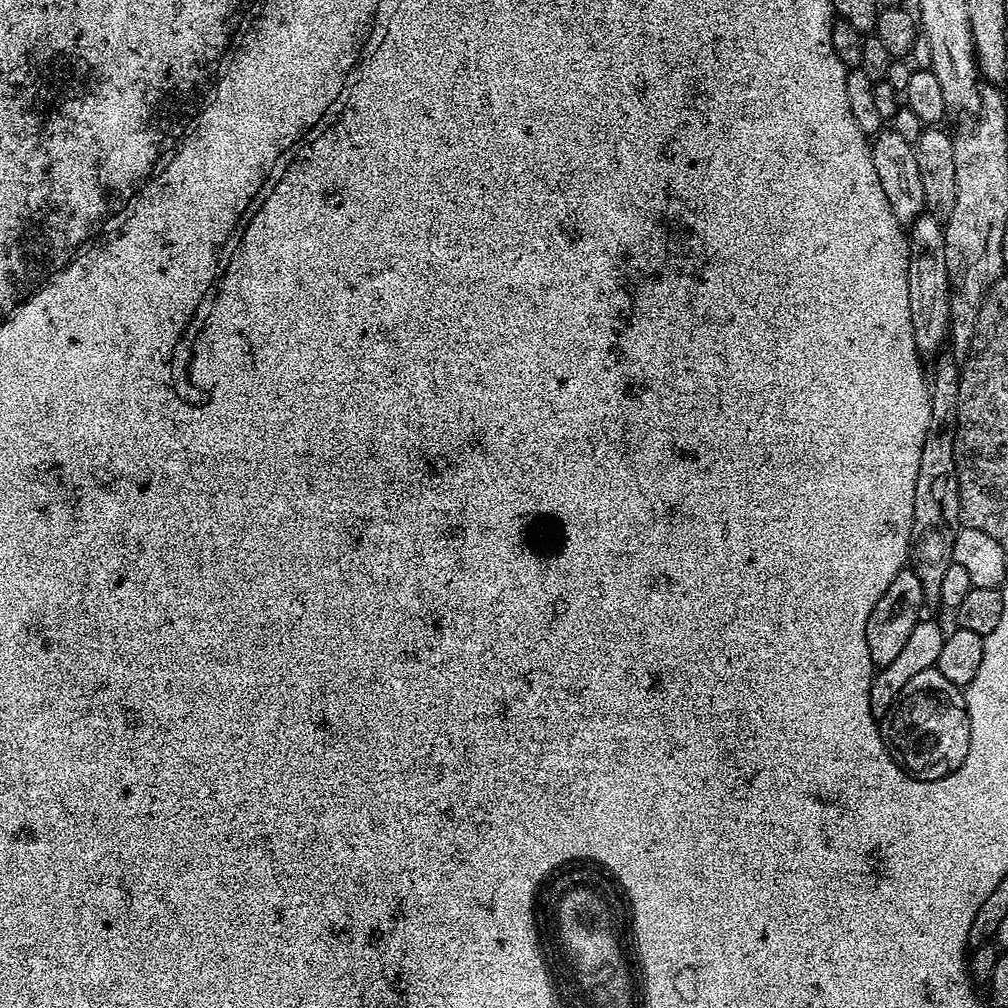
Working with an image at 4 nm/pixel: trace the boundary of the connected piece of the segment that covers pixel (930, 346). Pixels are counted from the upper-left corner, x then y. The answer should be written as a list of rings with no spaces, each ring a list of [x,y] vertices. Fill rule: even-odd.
[[[921,214],[912,221],[908,239],[908,281],[910,282],[910,322],[914,326],[914,340],[921,357],[932,358],[941,351],[952,320],[951,282],[946,266],[946,238],[939,219]]]

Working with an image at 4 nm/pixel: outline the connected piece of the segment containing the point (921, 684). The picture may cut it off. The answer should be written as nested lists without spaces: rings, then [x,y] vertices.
[[[936,667],[910,678],[882,718],[882,735],[898,766],[920,782],[947,776],[966,758],[970,742],[970,718],[961,685],[950,682]]]

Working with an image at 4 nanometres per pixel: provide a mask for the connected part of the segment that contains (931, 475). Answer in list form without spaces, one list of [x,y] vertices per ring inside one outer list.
[[[940,354],[935,357],[936,373],[930,376],[930,426],[926,430],[926,442],[922,442],[922,458],[918,458],[918,482],[914,486],[914,519],[912,519],[912,547],[910,560],[914,570],[922,582],[925,601],[939,601],[942,590],[942,577],[946,574],[946,566],[953,564],[952,551],[957,529],[961,527],[960,487],[954,462],[954,434],[958,422],[958,390],[960,389],[961,365],[952,356]]]

